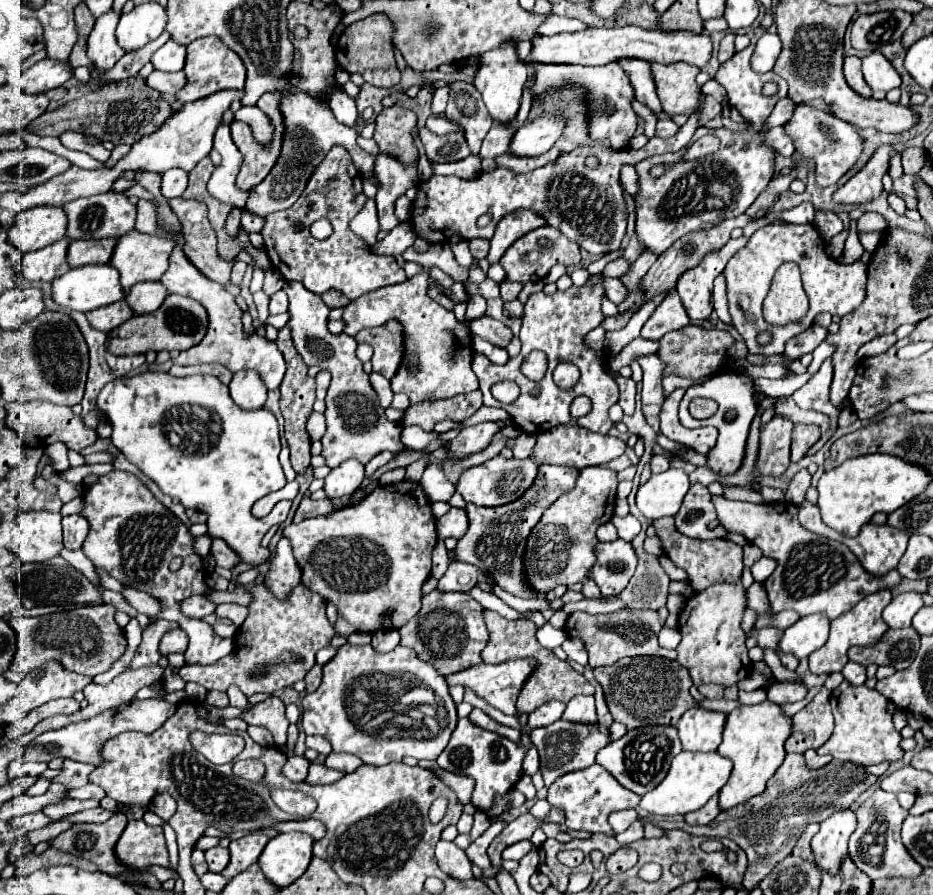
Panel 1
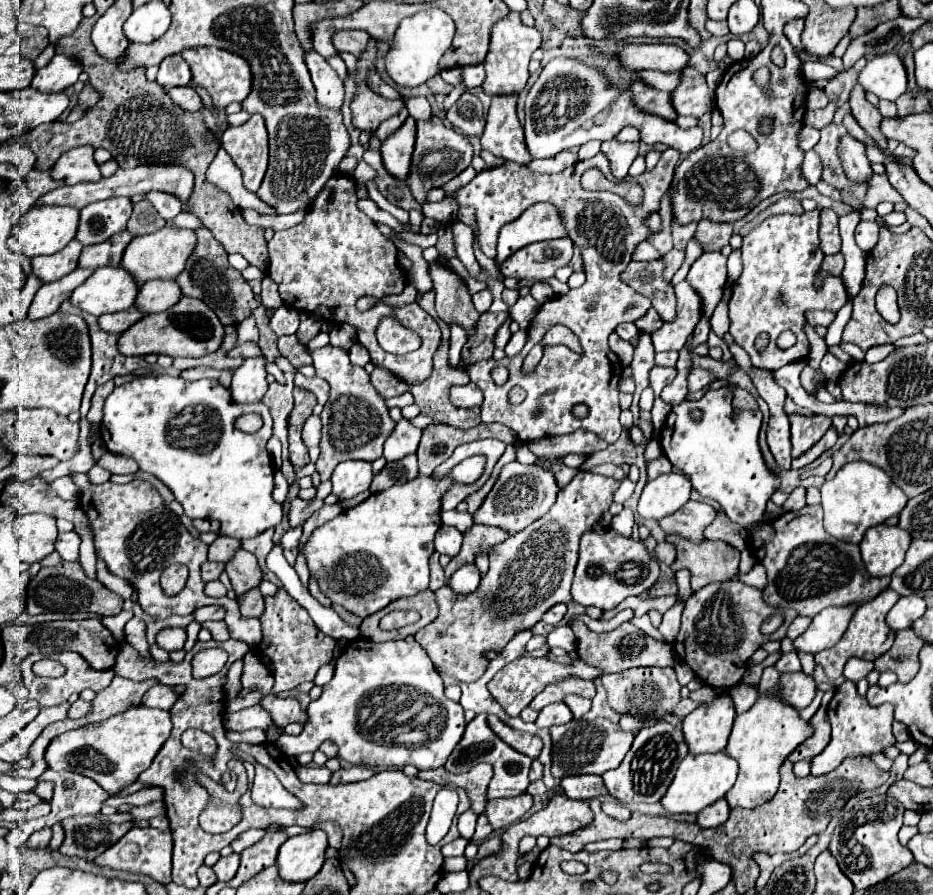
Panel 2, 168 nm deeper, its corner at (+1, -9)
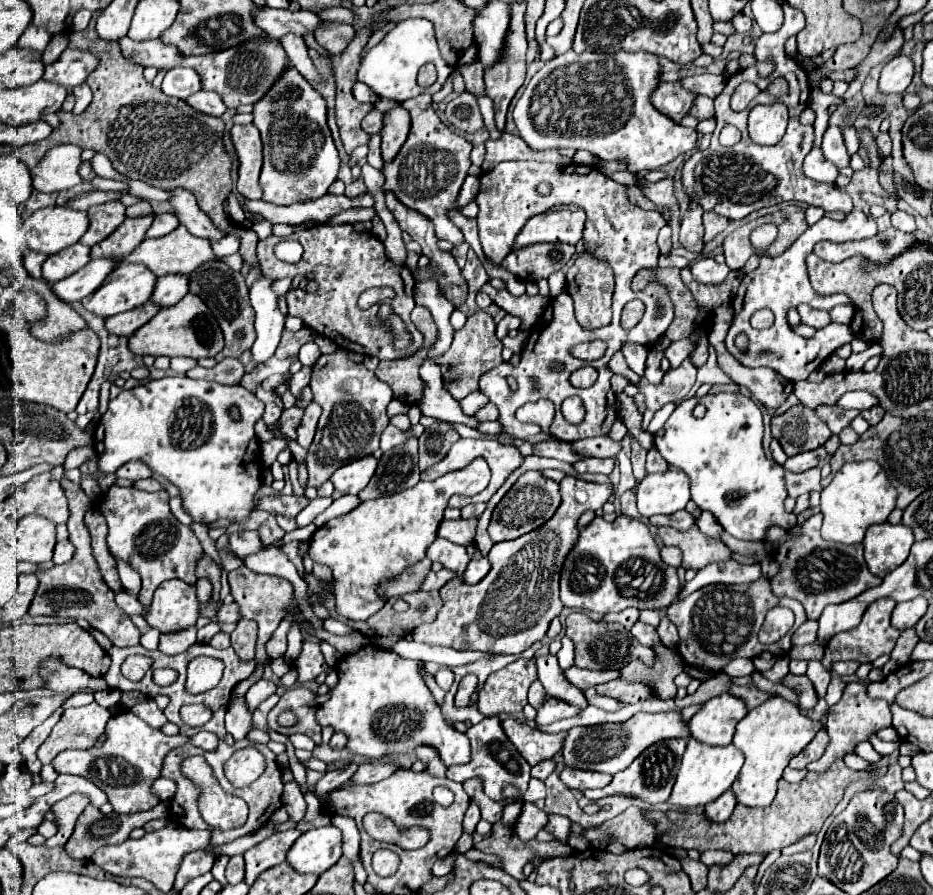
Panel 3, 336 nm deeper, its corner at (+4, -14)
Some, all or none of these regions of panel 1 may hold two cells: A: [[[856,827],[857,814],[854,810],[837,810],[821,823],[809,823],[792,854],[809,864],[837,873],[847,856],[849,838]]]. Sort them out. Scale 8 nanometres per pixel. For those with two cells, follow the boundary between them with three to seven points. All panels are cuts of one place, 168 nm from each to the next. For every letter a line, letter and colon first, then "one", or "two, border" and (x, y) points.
A: two, border (819, 823), (818, 830), (810, 841), (810, 847), (816, 864)

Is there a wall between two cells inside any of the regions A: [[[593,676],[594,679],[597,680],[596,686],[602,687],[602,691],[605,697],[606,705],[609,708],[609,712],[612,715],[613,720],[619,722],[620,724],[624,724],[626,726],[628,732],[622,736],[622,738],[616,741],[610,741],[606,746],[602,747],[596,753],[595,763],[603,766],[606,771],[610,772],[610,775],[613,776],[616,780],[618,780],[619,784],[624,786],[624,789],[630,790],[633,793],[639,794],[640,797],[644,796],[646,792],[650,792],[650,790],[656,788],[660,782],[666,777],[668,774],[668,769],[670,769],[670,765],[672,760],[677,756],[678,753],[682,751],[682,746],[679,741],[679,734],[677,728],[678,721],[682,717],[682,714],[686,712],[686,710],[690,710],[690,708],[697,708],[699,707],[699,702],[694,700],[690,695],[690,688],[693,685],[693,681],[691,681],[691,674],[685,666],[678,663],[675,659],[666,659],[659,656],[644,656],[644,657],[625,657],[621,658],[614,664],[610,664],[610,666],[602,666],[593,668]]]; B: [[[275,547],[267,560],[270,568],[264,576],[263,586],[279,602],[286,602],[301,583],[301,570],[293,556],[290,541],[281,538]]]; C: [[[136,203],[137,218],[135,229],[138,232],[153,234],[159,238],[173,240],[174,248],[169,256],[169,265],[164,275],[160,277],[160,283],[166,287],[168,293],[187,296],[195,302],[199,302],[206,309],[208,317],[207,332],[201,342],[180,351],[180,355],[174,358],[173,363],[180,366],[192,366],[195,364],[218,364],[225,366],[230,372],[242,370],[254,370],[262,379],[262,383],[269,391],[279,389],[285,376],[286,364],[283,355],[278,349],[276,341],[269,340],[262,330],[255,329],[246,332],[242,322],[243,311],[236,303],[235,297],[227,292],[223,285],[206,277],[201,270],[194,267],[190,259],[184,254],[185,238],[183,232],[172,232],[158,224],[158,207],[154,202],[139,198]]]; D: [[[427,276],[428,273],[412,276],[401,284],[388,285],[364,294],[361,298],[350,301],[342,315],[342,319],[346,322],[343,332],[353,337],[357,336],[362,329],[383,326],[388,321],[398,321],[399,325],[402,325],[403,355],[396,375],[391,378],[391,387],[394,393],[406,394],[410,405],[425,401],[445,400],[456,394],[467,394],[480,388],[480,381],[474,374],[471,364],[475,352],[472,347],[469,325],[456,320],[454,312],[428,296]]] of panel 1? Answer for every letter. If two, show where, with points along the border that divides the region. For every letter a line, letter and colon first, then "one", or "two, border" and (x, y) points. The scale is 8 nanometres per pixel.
A: two, border (674, 727), (672, 725), (645, 725), (628, 730)
B: one
C: one
D: one

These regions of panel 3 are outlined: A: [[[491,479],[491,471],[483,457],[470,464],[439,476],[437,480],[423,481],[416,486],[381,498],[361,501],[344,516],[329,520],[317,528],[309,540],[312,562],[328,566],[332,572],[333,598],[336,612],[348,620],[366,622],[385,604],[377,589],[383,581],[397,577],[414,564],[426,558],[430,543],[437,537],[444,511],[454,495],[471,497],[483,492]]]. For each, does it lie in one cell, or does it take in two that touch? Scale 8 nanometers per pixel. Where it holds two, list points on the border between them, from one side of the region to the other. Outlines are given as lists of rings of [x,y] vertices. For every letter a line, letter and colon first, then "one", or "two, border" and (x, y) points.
A: one

